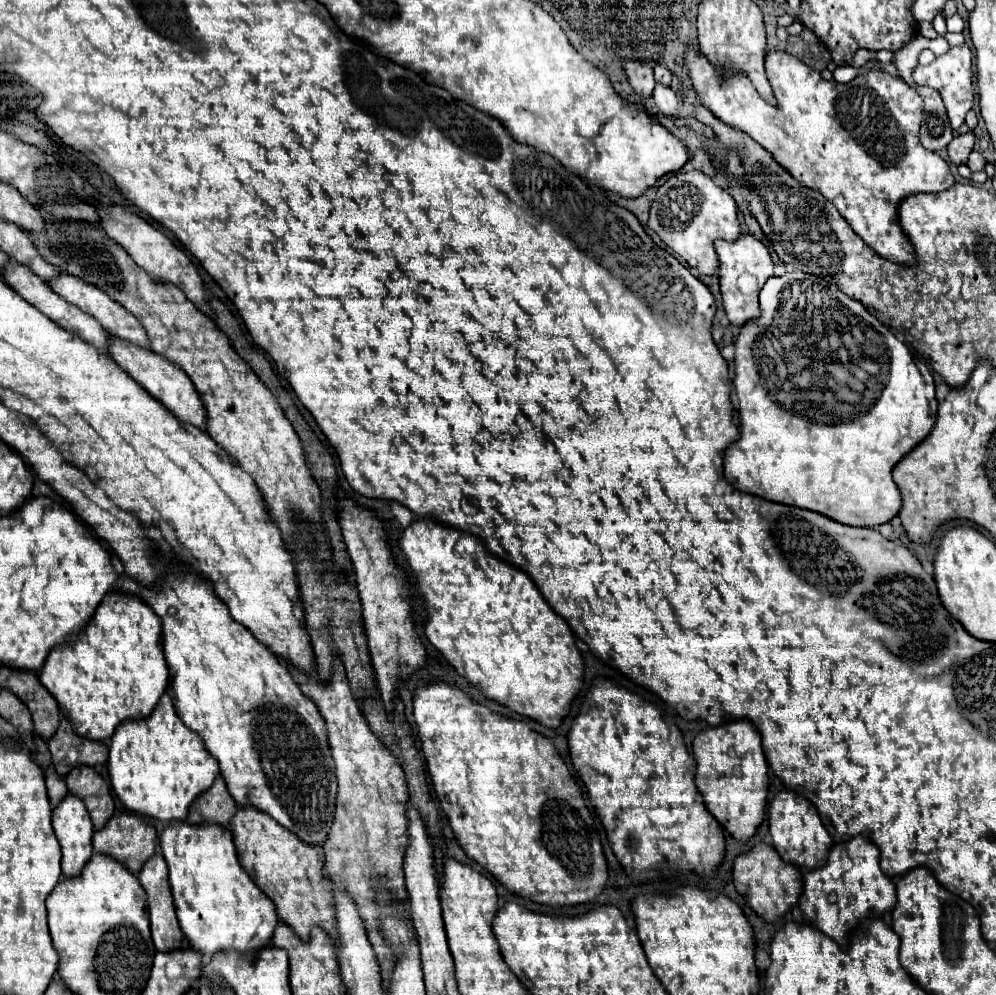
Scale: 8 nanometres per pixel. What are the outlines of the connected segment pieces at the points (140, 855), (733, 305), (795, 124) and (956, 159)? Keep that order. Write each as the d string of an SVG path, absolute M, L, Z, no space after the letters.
M114 814L102 830L94 832L94 850L116 858L134 874L154 854L154 848L156 828L136 814Z
M740 236L736 242L714 242L718 258L720 258L720 292L726 308L726 316L730 324L742 326L748 320L754 320L760 316L758 308L758 294L764 286L764 282L774 276L774 264L770 258L768 248L756 240L754 236Z
M780 50L768 52L766 56L766 74L778 108L770 106L752 82L744 74L736 74L728 80L722 80L718 70L706 60L702 52L688 52L686 68L692 78L694 90L702 104L728 126L746 132L762 148L772 152L776 162L792 174L806 188L820 192L828 202L836 206L842 218L852 226L852 230L882 258L896 264L916 264L914 246L906 238L898 222L898 206L904 198L920 192L944 192L954 184L954 176L938 154L928 152L920 144L920 122L922 122L922 100L916 90L912 90L904 80L890 76L888 72L870 70L850 84L838 84L836 80L822 80L820 72L806 66L802 60L784 54Z
M972 132L962 134L962 136L956 134L954 140L952 140L950 146L948 146L948 156L950 156L950 160L952 160L956 166L966 164L968 156L970 156L970 152L972 152L972 148L974 148L974 142L976 142L976 138L974 138Z

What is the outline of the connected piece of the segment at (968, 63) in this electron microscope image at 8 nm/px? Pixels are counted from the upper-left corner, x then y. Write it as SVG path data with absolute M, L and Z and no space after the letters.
M966 44L954 46L946 54L938 56L934 62L930 62L928 66L922 66L922 64L916 66L914 82L926 84L940 92L940 96L946 104L946 110L948 110L950 124L954 130L958 130L964 124L964 116L974 106L974 80L972 80L972 52L970 52L970 48Z

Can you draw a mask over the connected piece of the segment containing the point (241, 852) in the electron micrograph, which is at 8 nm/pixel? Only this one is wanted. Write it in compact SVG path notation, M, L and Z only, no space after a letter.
M242 808L234 814L232 822L234 844L244 870L256 882L256 886L274 902L278 920L288 924L302 940L308 940L314 926L332 936L332 884L324 878L324 850L322 846L310 846L292 836L274 818L256 808Z

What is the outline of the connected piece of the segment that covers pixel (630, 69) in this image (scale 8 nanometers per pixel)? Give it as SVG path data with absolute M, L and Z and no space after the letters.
M628 60L628 64L624 64L624 72L626 72L630 86L634 88L638 96L642 98L652 96L656 82L654 82L652 68L648 68L648 64L640 64L640 60Z

